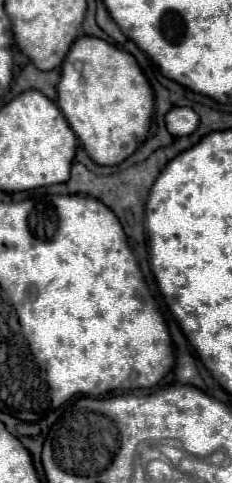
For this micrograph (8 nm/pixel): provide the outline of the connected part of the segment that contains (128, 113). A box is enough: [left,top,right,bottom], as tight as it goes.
[57,36,153,166]

